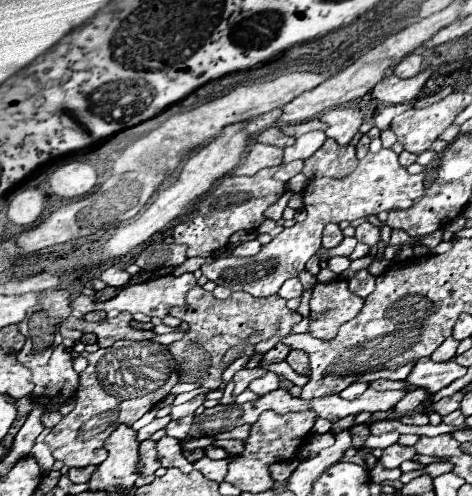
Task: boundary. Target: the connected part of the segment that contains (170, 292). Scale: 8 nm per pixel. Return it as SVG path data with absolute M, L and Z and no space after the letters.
M167 274L167 276L161 276L161 278L151 278L147 282L141 282L141 284L135 284L135 286L127 286L123 288L115 298L103 302L103 304L97 304L91 296L77 296L73 302L71 302L71 308L79 310L81 314L87 314L87 312L95 312L95 310L103 310L103 312L109 312L113 308L117 308L119 312L143 312L147 316L157 316L157 318L163 318L169 314L169 308L173 306L185 306L185 296L187 292L197 284L195 276L193 274L181 274L181 276L173 276L173 274Z

